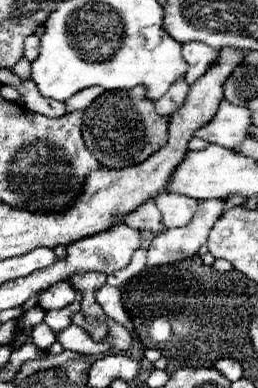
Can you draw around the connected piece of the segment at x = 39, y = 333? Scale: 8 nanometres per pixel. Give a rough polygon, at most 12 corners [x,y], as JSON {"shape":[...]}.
{"shape":[[45,322],[33,328],[33,344],[49,348],[57,336]]}

